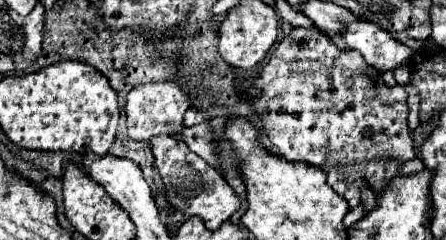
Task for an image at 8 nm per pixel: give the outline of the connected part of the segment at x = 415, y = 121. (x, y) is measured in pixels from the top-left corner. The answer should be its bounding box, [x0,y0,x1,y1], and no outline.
[405,85,419,131]

